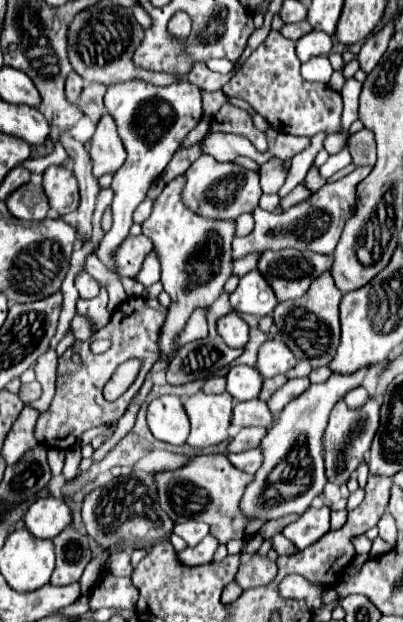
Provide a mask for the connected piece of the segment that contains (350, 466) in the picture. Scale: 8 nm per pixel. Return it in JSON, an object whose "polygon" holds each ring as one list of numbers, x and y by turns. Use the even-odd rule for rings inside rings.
{"polygon":[[368,398,368,402,356,410,348,408,344,402,338,402,328,420,328,428,324,432,324,458,326,458,326,478,334,484,346,484,350,476,356,472,360,462,364,462,364,454,370,448,370,442,380,424,380,402,376,398]]}

